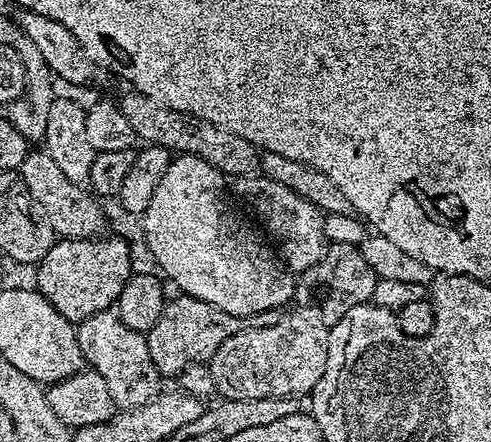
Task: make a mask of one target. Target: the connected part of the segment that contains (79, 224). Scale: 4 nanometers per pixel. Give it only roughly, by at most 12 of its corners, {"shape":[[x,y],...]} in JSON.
{"shape":[[26,153],[19,181],[58,238],[93,239],[104,204],[49,153]]}

